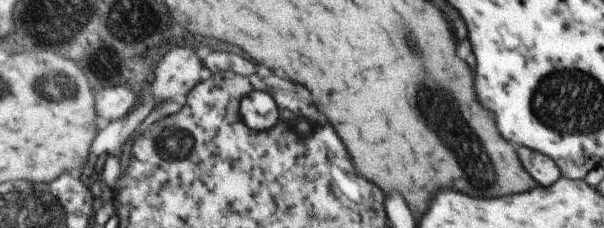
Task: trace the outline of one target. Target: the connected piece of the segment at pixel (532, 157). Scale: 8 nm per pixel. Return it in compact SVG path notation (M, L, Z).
M515 146L515 150L524 169L532 175L539 186L549 186L561 177L558 166L548 156L522 146Z

